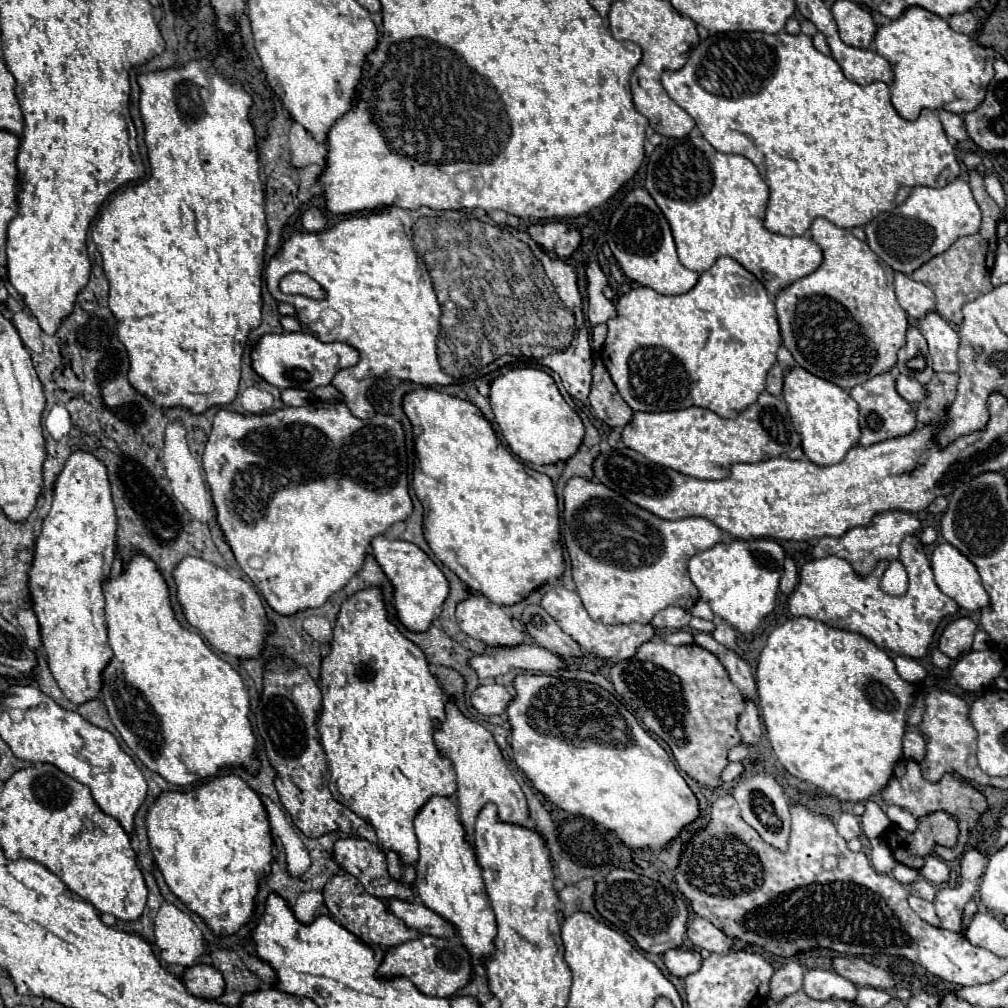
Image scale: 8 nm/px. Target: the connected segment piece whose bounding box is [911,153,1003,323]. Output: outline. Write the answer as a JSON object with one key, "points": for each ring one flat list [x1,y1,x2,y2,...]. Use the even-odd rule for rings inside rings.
{"points":[[967,153,963,157,963,163,967,165,967,171,969,171,969,185,973,189,973,197,975,197,979,209,983,211,981,229,975,235,959,237,947,251,935,255,931,261,921,265,911,275,911,279,921,281,921,283,925,283,927,287,933,289,933,293,937,297,937,313,949,323,961,323,963,321,961,307,965,303,977,299,981,293,989,293,993,289,993,285,989,281,989,273,991,273,995,251,997,251,997,231,995,231,995,227,997,227,997,221,1003,217,997,203,987,195,985,185,983,185,983,177,977,171,977,165,981,163,981,157,975,155,975,153]]}

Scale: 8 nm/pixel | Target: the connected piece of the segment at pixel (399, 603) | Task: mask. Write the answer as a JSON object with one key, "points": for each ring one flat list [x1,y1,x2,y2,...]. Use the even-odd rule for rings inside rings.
{"points":[[375,537,371,541,371,549,375,561,383,569,385,577,393,585,393,607,397,611,397,619,413,633,423,633,429,629,433,619,439,617,441,605,449,595,449,583,441,569,413,543,407,541,389,541,385,537]]}

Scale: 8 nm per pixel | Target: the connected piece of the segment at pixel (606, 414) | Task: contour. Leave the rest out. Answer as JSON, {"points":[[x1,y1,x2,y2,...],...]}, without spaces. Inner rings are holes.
{"points":[[595,355,589,403,593,413,609,427,625,427,633,417,633,409,623,401,623,397,619,397,619,391,615,389,615,383,599,355]]}

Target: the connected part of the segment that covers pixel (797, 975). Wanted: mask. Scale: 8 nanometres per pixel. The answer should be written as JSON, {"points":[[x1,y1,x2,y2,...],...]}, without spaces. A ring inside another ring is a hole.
{"points":[[789,961,779,971,773,973,769,983,769,997,775,1001,783,1001,785,997,797,993,803,985,803,969,799,963]]}

